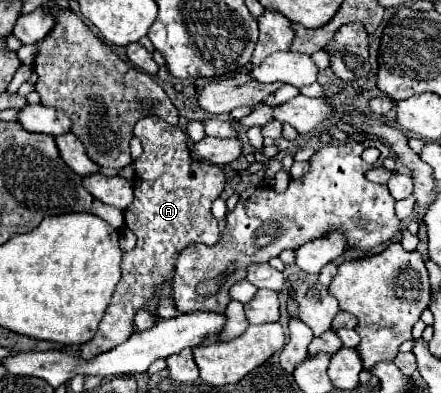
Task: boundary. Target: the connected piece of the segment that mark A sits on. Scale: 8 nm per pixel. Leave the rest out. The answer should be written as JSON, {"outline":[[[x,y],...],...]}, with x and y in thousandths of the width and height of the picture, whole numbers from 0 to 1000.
{"outline":[[[324,300],[306,316],[302,336],[320,356],[324,392],[302,407],[306,509],[283,534],[283,570],[311,601],[311,626],[279,646],[274,723],[256,748],[220,855],[184,875],[184,911],[211,911],[283,870],[302,850],[302,809],[311,789],[329,784],[347,753],[361,758],[351,799],[374,814],[397,809],[397,763],[370,743],[370,723],[392,723],[401,646],[433,621],[483,626],[501,606],[497,565],[478,545],[478,519],[510,478],[506,427],[465,407],[442,407],[429,382],[424,341],[406,321],[388,321],[365,300]]]}

